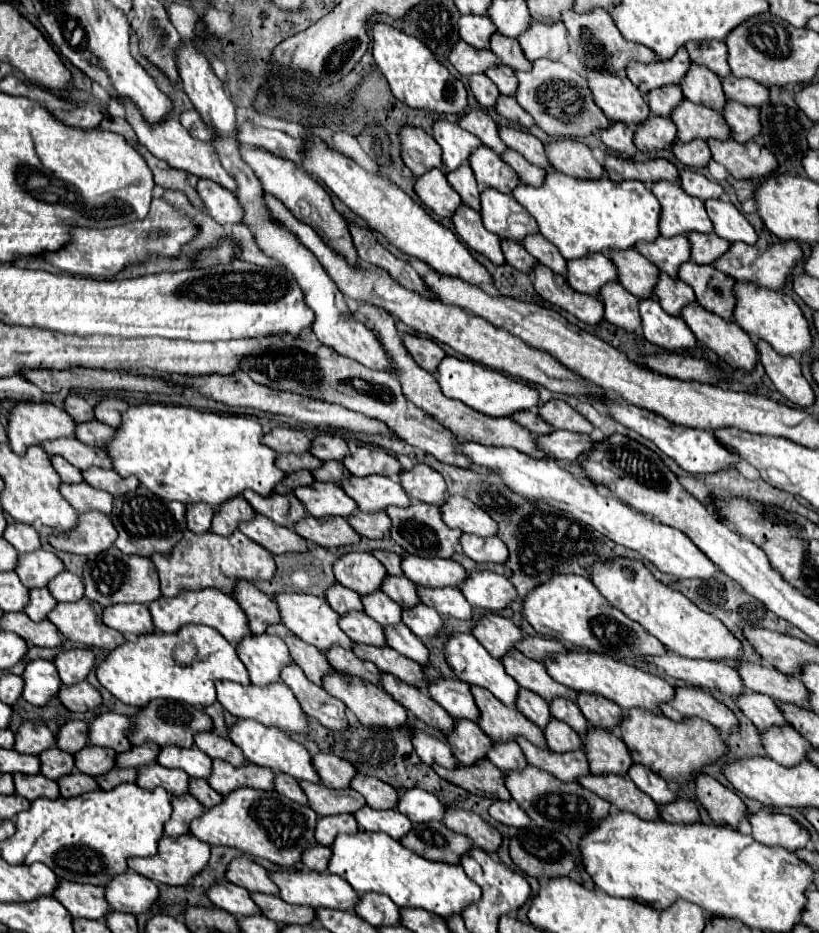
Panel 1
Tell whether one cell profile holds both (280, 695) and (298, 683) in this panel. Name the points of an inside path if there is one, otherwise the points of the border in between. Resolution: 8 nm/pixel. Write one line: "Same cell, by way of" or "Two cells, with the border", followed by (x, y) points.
Two cells, with the border (282, 682), (295, 694), (303, 711), (310, 718)

